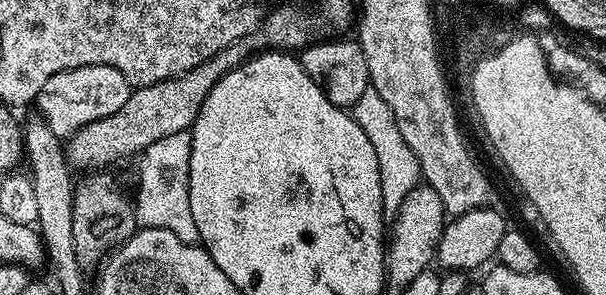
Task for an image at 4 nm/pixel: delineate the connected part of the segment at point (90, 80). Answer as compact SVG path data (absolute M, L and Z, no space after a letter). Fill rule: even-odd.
M85 65L49 77L39 90L37 111L55 135L70 137L85 125L101 121L101 117L109 117L109 113L117 113L117 109L129 101L132 90L117 69L109 65Z

